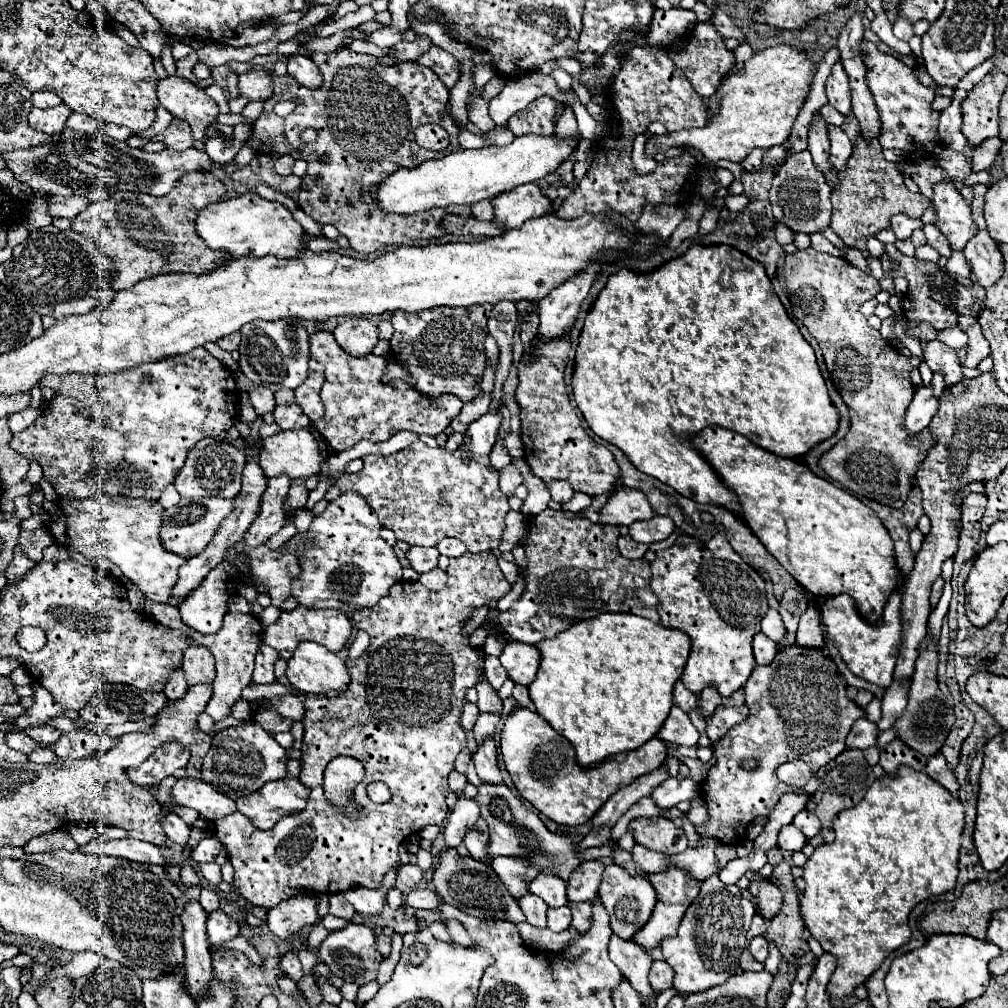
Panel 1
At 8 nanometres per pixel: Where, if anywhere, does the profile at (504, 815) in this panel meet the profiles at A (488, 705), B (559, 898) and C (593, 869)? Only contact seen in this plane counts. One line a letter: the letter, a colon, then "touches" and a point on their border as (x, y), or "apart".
A: apart
B: touches (554, 874)
C: touches (575, 870)

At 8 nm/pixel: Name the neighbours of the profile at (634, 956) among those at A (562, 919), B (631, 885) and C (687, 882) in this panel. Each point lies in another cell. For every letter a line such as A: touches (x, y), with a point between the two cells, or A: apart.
A: apart
B: touches (622, 938)
C: touches (641, 945)

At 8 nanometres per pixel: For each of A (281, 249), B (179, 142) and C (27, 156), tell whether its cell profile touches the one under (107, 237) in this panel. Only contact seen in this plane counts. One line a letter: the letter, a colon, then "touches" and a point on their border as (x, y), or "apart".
A: touches (201, 238)
B: apart
C: touches (167, 192)

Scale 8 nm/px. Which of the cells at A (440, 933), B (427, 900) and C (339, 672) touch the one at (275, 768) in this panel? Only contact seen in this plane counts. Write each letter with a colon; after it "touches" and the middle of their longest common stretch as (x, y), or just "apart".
A: apart
B: apart
C: apart

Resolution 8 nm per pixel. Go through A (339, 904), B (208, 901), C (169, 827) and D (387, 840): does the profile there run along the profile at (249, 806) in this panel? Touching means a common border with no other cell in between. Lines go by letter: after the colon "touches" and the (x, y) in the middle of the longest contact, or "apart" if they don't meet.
A: apart
B: apart
C: apart
D: touches (284, 815)

